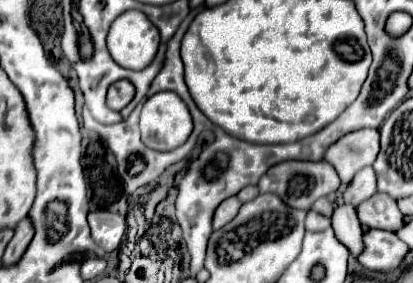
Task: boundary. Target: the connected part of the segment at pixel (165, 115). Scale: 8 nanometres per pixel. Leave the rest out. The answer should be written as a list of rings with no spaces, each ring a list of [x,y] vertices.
[[[173,91],[151,95],[141,109],[141,139],[155,151],[171,151],[187,141],[193,121],[187,105]]]

